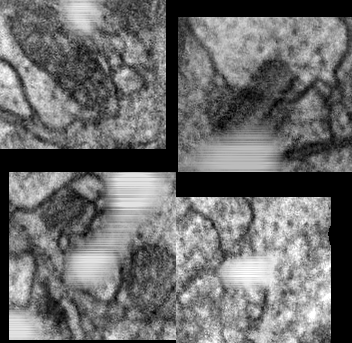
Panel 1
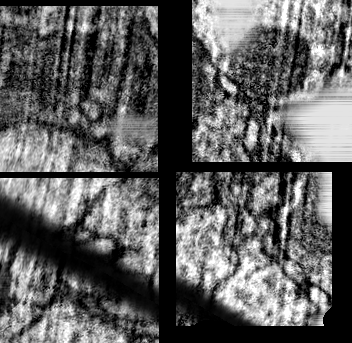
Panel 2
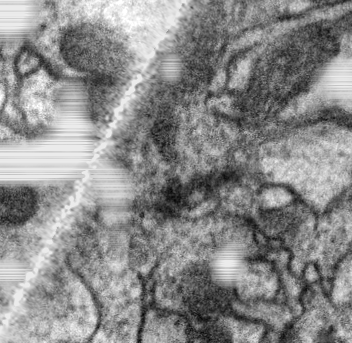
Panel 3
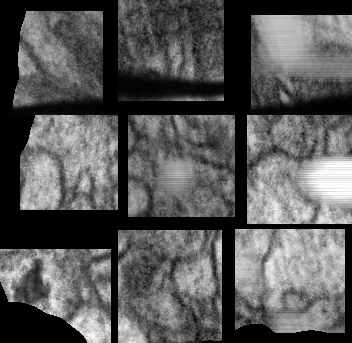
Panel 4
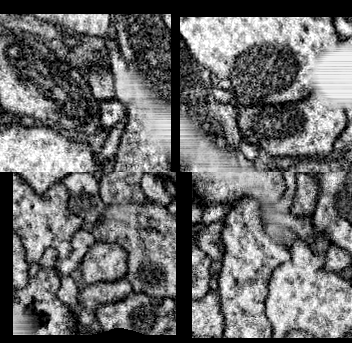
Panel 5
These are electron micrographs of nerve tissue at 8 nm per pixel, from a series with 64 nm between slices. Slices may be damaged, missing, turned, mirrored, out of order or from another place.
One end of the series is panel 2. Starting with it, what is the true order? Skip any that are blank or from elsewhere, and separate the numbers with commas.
2, 4, 5, 3, 1

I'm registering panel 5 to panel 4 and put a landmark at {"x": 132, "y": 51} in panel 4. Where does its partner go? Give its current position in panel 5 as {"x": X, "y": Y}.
{"x": 79, "y": 81}

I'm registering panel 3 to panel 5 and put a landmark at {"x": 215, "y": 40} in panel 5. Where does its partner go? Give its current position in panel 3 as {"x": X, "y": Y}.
{"x": 146, "y": 18}

